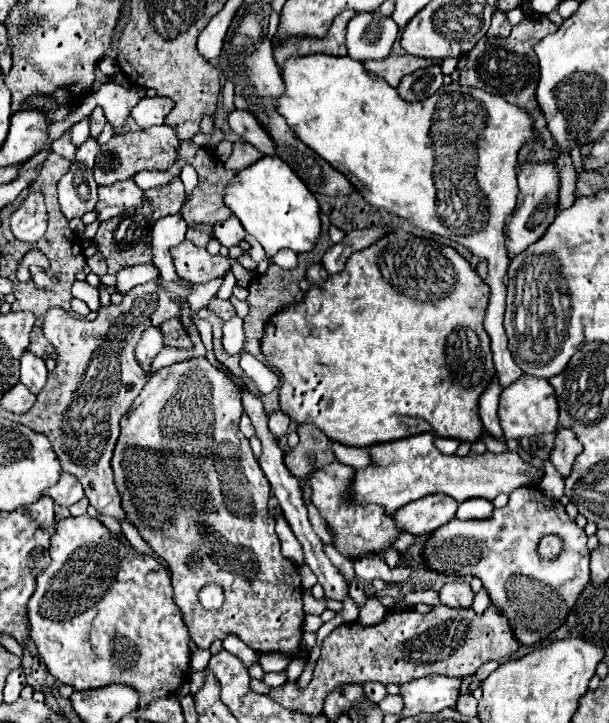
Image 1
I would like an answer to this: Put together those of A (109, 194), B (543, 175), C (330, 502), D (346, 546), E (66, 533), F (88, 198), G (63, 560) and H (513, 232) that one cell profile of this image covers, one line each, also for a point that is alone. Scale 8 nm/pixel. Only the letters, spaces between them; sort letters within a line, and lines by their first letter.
A
B H
C D
E G
F

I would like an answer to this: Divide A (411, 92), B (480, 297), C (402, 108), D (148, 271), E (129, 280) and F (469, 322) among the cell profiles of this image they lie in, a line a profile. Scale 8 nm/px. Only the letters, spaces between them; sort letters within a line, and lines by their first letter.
A
B F
C
D E

